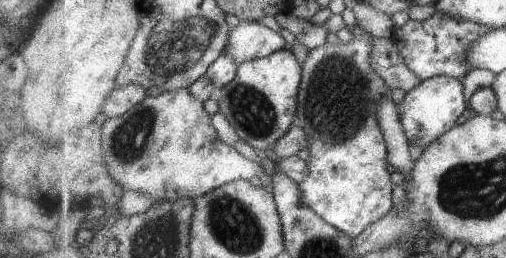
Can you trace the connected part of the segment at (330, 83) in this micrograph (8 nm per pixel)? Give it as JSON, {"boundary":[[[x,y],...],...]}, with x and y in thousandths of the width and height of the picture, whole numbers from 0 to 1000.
{"boundary":[[[706,97],[706,105],[698,109],[696,128],[698,151],[690,167],[678,167],[676,159],[664,171],[642,167],[636,182],[626,182],[626,190],[613,198],[613,213],[601,244],[601,306],[591,384],[591,434],[583,484],[599,484],[603,508],[607,508],[607,531],[611,531],[611,539],[607,539],[607,547],[611,547],[609,578],[615,597],[615,609],[607,616],[607,632],[611,632],[611,686],[607,686],[599,709],[591,709],[591,725],[599,733],[599,779],[607,787],[607,795],[615,795],[615,802],[626,818],[626,829],[634,833],[642,857],[674,888],[680,903],[706,922],[731,876],[737,876],[737,864],[743,864],[749,849],[767,833],[769,818],[779,802],[777,771],[781,771],[781,764],[777,764],[777,725],[781,725],[781,717],[777,717],[777,694],[773,694],[775,671],[769,663],[769,636],[773,636],[773,624],[769,624],[769,554],[765,523],[761,523],[761,508],[757,508],[757,492],[753,492],[747,407],[757,368],[773,368],[775,376],[777,345],[769,337],[769,322],[737,264],[733,205],[737,205],[737,190],[741,190],[741,136],[729,128],[729,120],[721,120],[713,97]]]}

